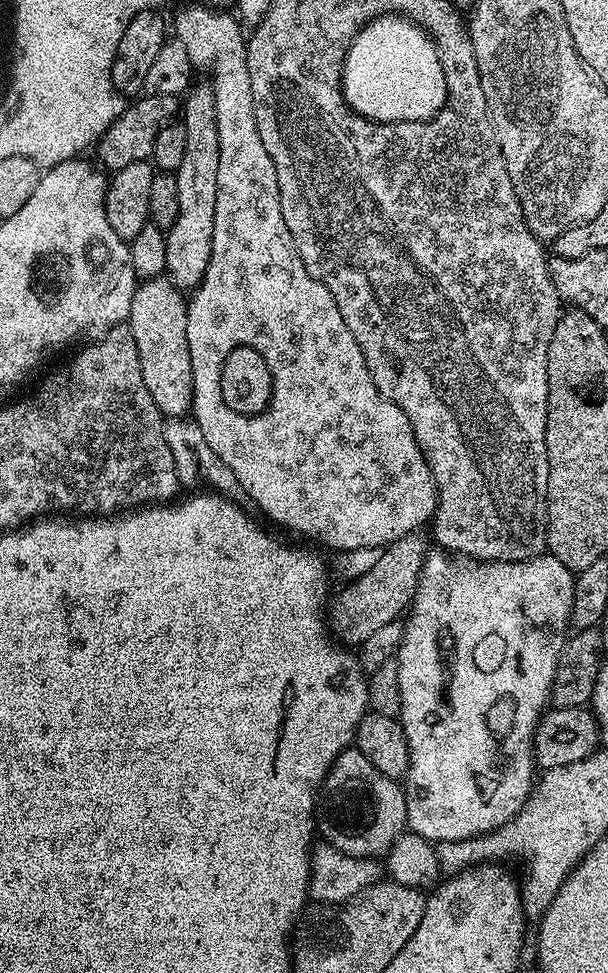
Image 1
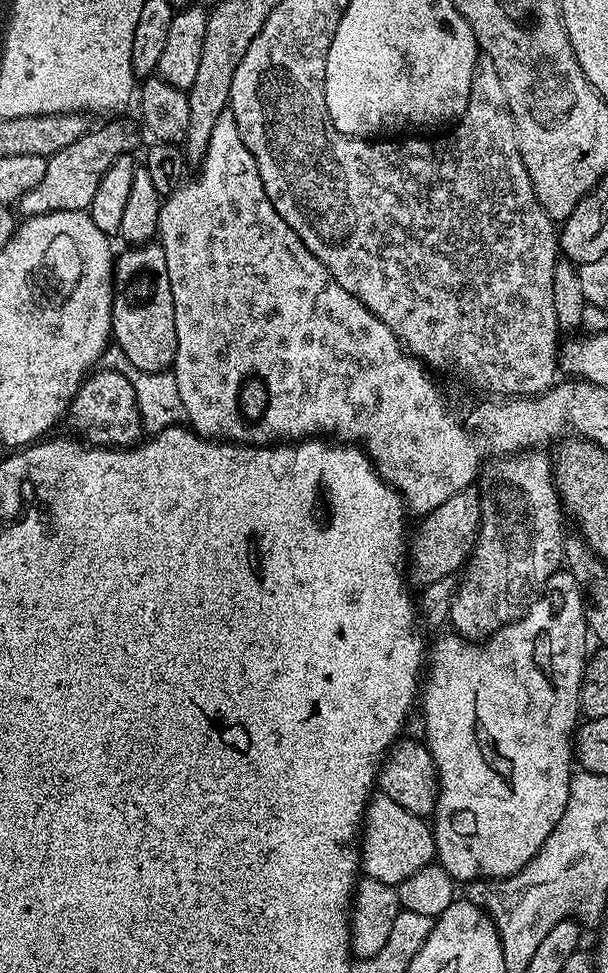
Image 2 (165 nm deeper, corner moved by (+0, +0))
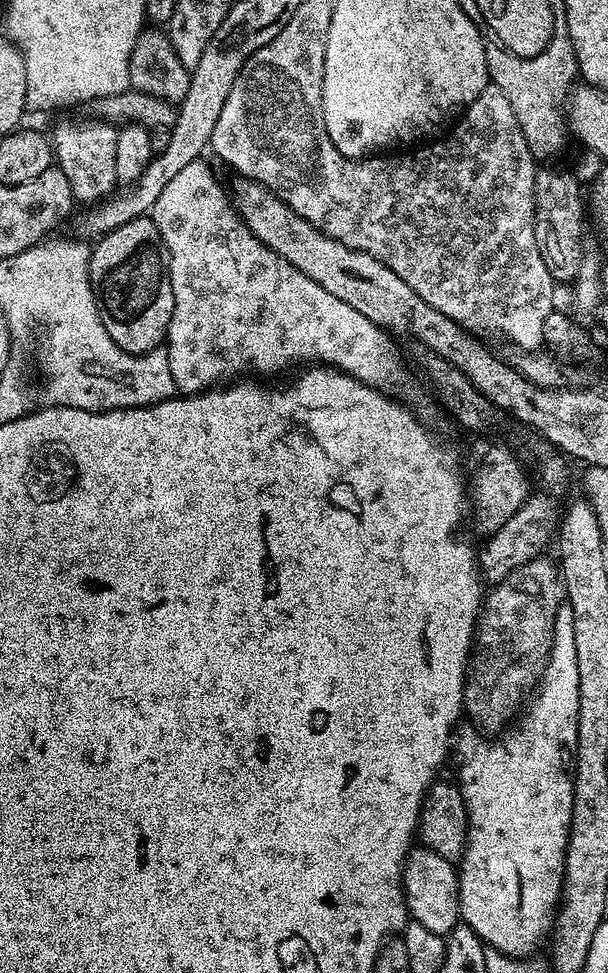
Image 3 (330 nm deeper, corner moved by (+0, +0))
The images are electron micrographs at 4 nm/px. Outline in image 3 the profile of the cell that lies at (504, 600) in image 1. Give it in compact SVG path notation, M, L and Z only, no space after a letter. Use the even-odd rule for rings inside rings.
M567 606L556 611L550 663L523 712L524 717L515 721L516 729L514 724L507 733L508 752L500 744L488 745L476 730L461 736L459 733L454 740L454 756L460 759L458 787L468 811L468 843L458 861L460 917L487 947L514 957L531 953L528 951L539 942L540 935L549 931L564 886L564 855L574 802L572 771L578 742L578 658L574 651L574 614Z

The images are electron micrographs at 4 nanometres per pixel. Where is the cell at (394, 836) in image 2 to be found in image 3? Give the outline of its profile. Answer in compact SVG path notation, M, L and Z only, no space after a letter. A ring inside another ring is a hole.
M413 847L404 861L402 879L404 900L415 923L426 926L426 930L434 930L434 934L442 937L447 937L461 923L460 878L453 861L434 854L426 847Z

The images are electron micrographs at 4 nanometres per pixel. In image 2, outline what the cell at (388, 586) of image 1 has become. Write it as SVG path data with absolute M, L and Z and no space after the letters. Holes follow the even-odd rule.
M475 487L446 498L442 506L427 512L419 521L416 533L411 533L406 557L406 572L411 583L417 586L433 584L438 578L456 576L467 565L480 529L480 493Z

